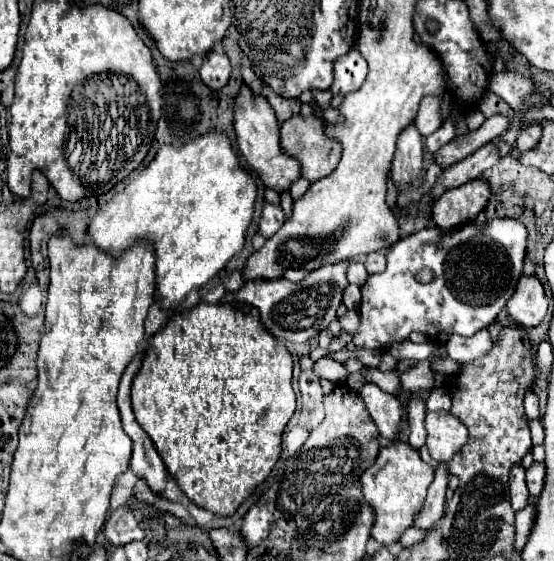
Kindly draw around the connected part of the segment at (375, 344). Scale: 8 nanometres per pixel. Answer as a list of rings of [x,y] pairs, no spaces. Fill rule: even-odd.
[[[494,218],[486,224],[464,224],[452,232],[440,234],[438,226],[430,224],[424,230],[418,230],[406,238],[400,238],[394,246],[386,250],[388,266],[380,274],[368,276],[362,290],[362,302],[358,308],[360,326],[354,334],[356,348],[366,350],[388,350],[390,344],[406,340],[412,332],[420,332],[430,340],[436,340],[436,344],[444,344],[450,334],[460,336],[472,336],[482,328],[488,328],[498,312],[506,306],[510,296],[514,294],[516,282],[522,276],[522,264],[526,254],[526,226],[512,218]],[[420,270],[432,270],[434,280],[430,284],[420,284],[416,280],[416,274]]]

